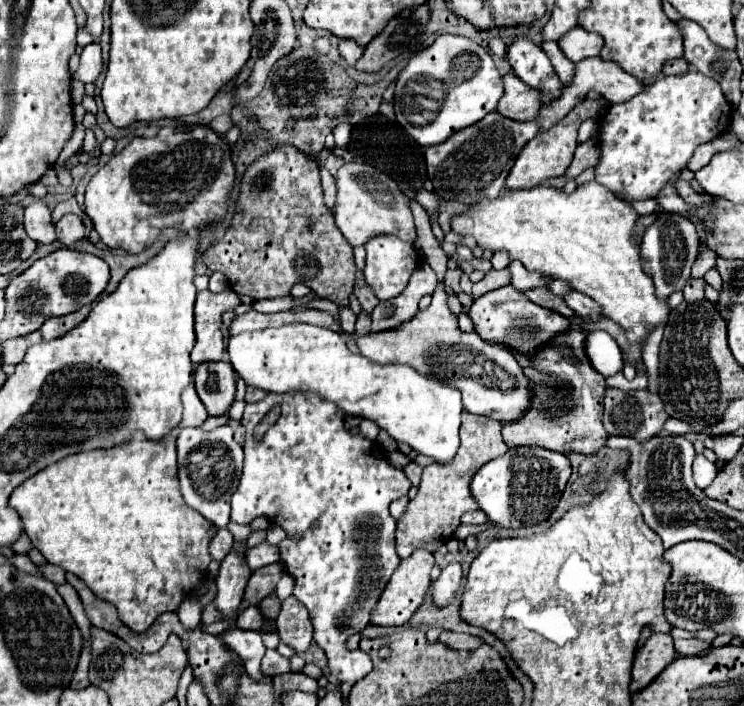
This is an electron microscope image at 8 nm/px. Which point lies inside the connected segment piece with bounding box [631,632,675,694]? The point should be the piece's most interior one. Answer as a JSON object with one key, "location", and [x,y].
{"location":[656,653]}

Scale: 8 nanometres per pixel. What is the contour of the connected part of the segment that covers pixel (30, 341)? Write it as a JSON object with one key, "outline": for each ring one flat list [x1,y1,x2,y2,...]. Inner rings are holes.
{"outline":[[33,332,33,334,21,336,21,338,13,338,9,342,3,342,1,344,3,364,19,364,23,360,25,350,29,346,33,346,33,344,39,344,39,342,41,342,41,334,39,332]]}

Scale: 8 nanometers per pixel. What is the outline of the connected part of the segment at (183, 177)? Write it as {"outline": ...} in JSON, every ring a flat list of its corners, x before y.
{"outline":[[207,126,193,128,161,128,153,138,133,138,119,154,91,178,85,190,85,214,91,218,93,228,99,232,101,242,109,248,121,248,137,254,159,236,159,230,173,226,177,230,193,230,219,220,225,214,225,202,233,188,235,168,231,150,223,136]]}

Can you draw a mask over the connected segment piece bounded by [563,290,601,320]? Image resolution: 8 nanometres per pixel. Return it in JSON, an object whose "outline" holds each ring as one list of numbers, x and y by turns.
{"outline":[[569,290,565,296,563,296,565,304,569,308,573,308,573,312,577,316,589,316,591,320,597,320,601,316,601,308,597,302,593,302,589,296,581,294,581,292,575,292,575,290]]}

